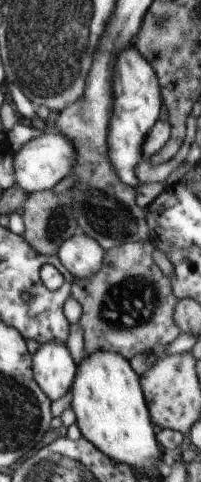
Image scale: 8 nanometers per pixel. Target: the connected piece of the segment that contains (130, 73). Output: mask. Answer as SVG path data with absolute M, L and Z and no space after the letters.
M134 47L124 48L118 53L113 66L113 96L115 104L109 124L109 159L116 169L120 180L129 187L139 184L134 169L146 157L143 154L143 142L146 135L159 119L162 110L163 96L155 68L144 58L144 55Z

